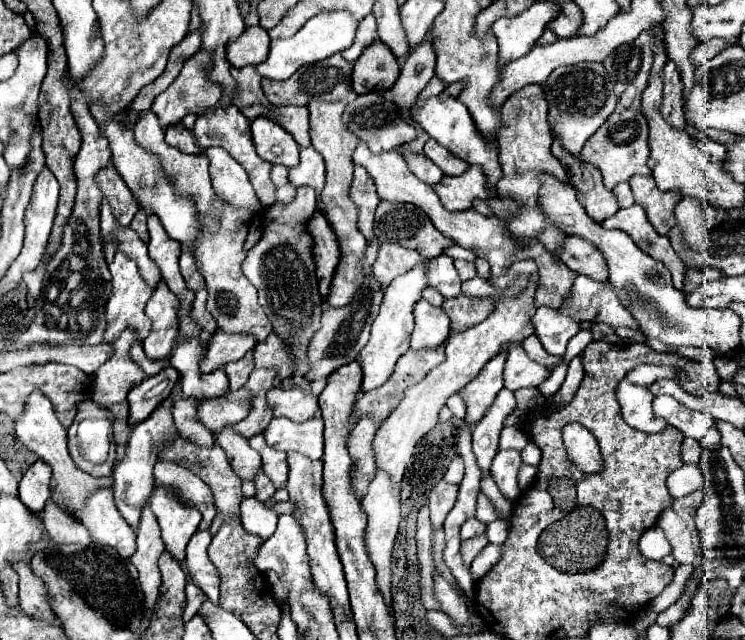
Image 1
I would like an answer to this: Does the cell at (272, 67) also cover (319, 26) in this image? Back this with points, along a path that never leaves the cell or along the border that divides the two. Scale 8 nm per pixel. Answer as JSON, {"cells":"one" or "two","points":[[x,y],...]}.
{"cells":"one","points":[[299,52]]}

